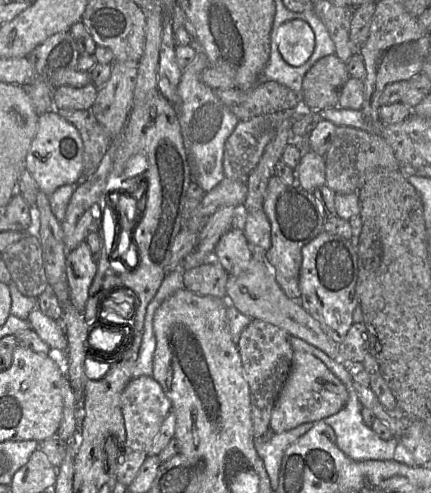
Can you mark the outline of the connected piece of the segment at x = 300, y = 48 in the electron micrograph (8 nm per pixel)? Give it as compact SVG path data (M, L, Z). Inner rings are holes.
M292 19L278 28L277 46L288 64L301 66L307 62L314 51L315 34L307 22Z

